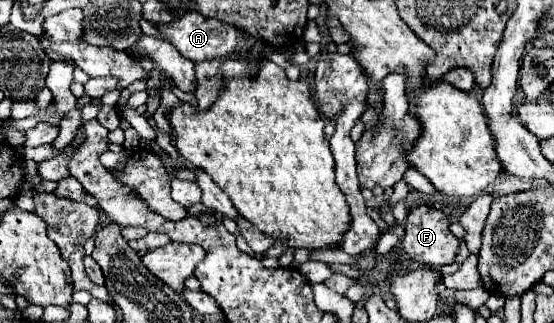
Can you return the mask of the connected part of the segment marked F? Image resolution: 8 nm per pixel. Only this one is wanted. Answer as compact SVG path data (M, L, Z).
M416 206L416 208L410 208L406 222L408 224L404 226L404 240L400 242L404 254L408 254L412 260L432 266L432 268L440 268L444 264L454 262L460 242L450 232L450 220L444 212L430 208L430 206Z

